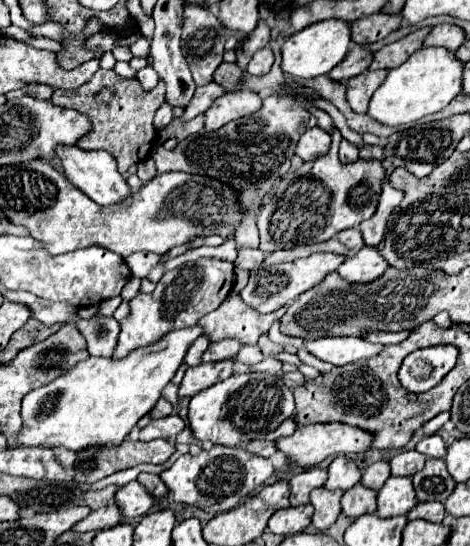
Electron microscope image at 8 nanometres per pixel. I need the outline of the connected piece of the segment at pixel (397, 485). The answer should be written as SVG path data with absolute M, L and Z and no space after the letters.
M391 476L377 492L377 516L393 518L407 514L417 504L411 478Z

